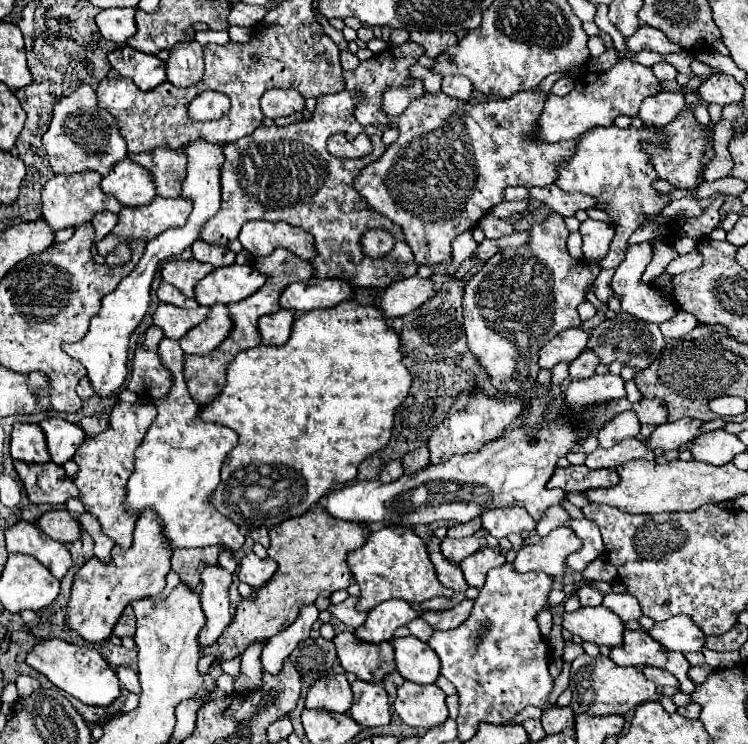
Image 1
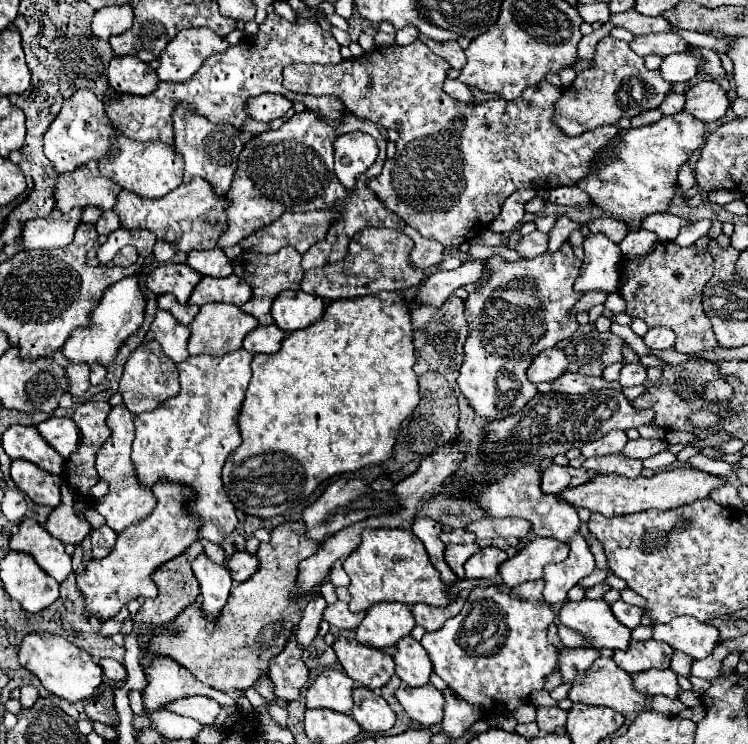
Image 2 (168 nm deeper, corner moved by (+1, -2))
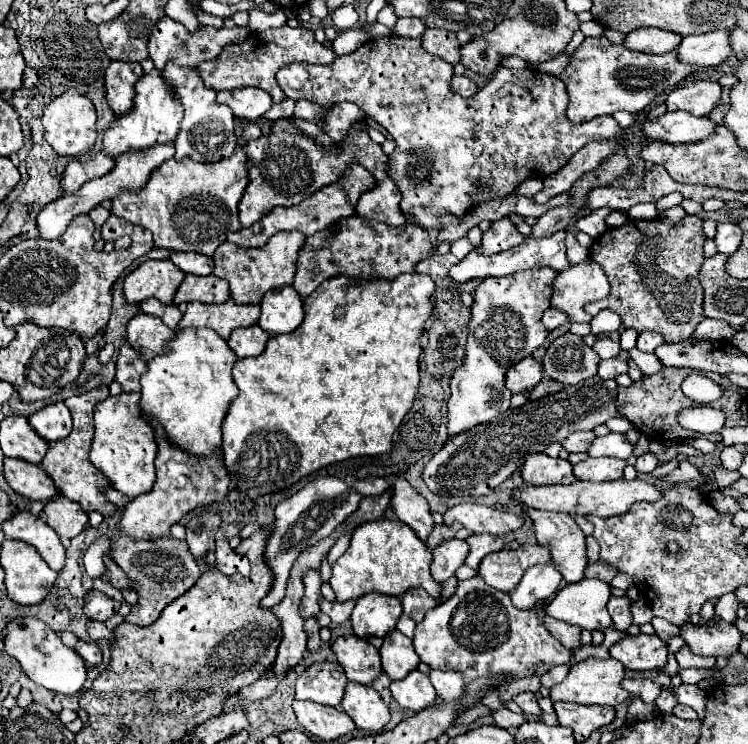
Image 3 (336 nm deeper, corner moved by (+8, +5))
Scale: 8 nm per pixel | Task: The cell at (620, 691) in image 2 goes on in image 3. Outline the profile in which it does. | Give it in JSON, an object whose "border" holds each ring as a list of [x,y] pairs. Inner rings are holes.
{"border":[[[589,657],[585,661],[573,663],[569,667],[567,677],[551,689],[551,701],[573,701],[581,705],[609,705],[617,707],[619,703],[625,703],[631,695],[621,687],[623,679],[623,665],[615,661],[613,657],[609,659],[595,659]]]}

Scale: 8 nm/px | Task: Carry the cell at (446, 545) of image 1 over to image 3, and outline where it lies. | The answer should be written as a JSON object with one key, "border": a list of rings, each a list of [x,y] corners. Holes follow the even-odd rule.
{"border":[[[449,539],[433,549],[433,561],[431,561],[431,577],[437,583],[443,583],[445,579],[453,577],[455,571],[465,563],[465,557],[469,553],[469,545],[461,539]]]}

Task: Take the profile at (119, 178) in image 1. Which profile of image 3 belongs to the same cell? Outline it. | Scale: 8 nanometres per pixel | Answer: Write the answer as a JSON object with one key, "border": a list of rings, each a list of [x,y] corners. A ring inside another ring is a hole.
{"border":[[[153,69],[151,73],[145,73],[137,85],[135,85],[135,107],[113,121],[113,125],[103,135],[103,153],[117,157],[127,151],[139,151],[149,149],[157,143],[171,143],[175,141],[179,127],[183,121],[183,105],[179,97],[175,97],[173,89],[169,89],[167,79],[159,69]]]}

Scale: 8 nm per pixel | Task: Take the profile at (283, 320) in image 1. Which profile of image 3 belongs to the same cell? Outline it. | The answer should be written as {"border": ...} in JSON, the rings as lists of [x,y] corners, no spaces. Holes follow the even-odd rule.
{"border":[[[253,325],[245,329],[235,329],[227,343],[239,359],[245,359],[245,357],[261,355],[265,351],[267,341],[269,341],[269,333],[259,329],[259,325]]]}

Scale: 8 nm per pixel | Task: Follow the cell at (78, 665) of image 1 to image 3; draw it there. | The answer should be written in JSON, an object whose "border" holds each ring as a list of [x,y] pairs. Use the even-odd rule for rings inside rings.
{"border":[[[17,617],[7,623],[5,627],[5,651],[17,659],[27,673],[31,681],[37,685],[61,693],[61,695],[75,695],[87,677],[85,661],[79,657],[79,653],[67,645],[61,643],[61,639],[55,635],[51,627],[47,627],[43,621],[35,617]]]}

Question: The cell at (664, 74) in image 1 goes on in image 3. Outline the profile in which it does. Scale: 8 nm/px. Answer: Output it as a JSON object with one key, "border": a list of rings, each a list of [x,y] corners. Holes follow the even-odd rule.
{"border":[[[715,29],[703,35],[687,35],[677,47],[679,59],[695,65],[717,65],[725,61],[731,49],[731,31]]]}

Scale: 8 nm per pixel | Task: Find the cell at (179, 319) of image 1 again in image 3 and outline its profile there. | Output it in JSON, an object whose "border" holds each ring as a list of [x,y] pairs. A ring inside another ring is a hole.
{"border":[[[145,313],[135,315],[127,323],[127,341],[133,349],[137,349],[141,353],[141,357],[145,357],[145,361],[163,353],[165,343],[173,335],[175,335],[175,331],[167,329],[167,325],[163,325],[163,321],[159,321],[157,317],[145,315]]]}

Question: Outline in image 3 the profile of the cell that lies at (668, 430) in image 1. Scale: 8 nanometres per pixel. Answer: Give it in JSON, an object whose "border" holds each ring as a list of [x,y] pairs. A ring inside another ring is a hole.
{"border":[[[609,433],[605,437],[595,437],[591,447],[587,449],[589,457],[619,457],[629,459],[633,453],[633,445],[625,439],[623,433]]]}

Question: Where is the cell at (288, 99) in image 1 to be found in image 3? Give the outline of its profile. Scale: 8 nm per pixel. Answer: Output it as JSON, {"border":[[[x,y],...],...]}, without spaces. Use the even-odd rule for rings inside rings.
{"border":[[[243,87],[243,89],[231,89],[231,91],[217,91],[215,101],[221,101],[223,105],[229,105],[235,117],[257,121],[261,119],[267,109],[273,105],[271,95],[255,89],[255,87]]]}

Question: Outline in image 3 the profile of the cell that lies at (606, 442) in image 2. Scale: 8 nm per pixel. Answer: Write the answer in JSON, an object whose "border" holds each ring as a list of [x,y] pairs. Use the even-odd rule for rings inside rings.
{"border":[[[577,431],[571,437],[567,437],[561,445],[563,445],[563,449],[567,453],[581,453],[581,451],[585,451],[591,445],[593,439],[595,439],[593,431]]]}

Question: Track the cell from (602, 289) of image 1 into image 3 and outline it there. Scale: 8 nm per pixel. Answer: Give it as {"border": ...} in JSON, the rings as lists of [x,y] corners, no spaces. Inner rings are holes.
{"border":[[[549,307],[549,309],[543,313],[541,323],[547,327],[547,331],[551,331],[551,329],[555,329],[555,327],[559,327],[559,325],[565,325],[565,323],[567,323],[567,315],[561,313],[559,309],[551,309],[551,307]]]}

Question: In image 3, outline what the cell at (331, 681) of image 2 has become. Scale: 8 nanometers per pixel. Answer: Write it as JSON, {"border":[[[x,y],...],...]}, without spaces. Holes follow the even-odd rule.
{"border":[[[313,663],[295,685],[295,699],[337,707],[345,695],[347,677],[339,663]]]}

